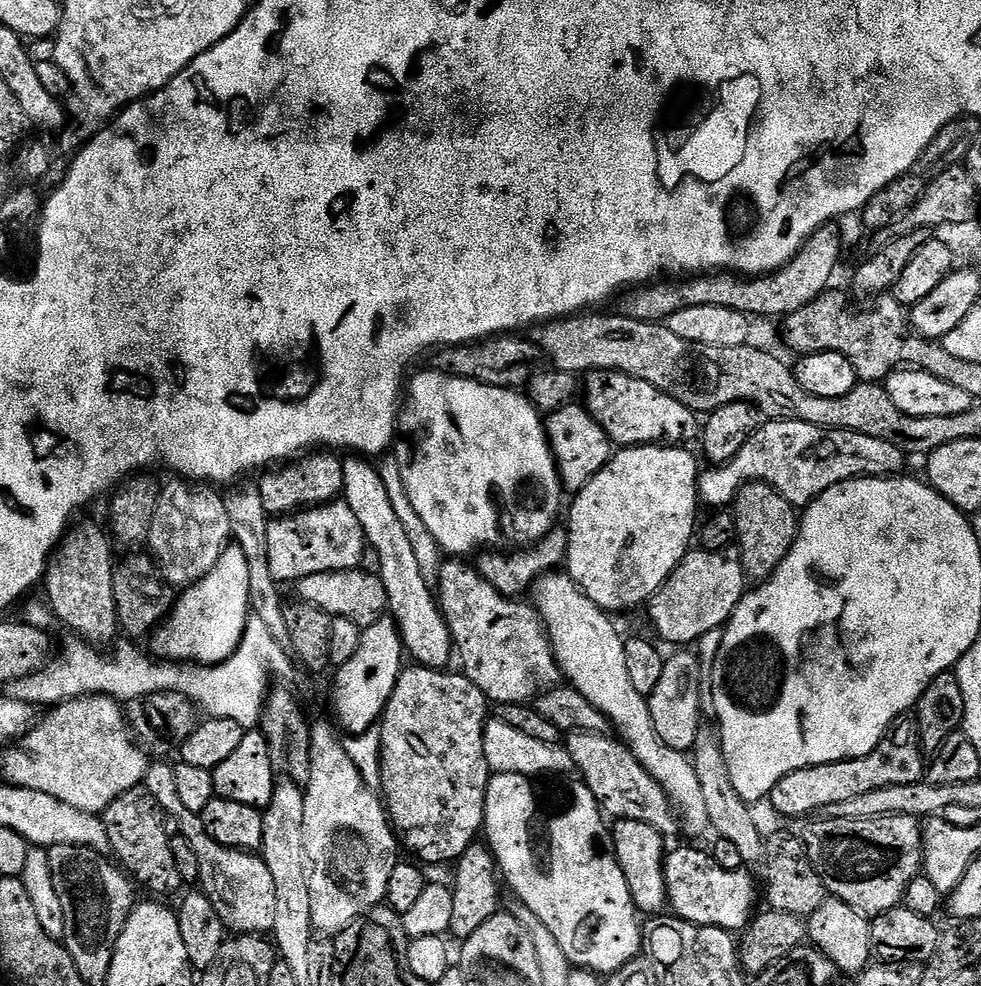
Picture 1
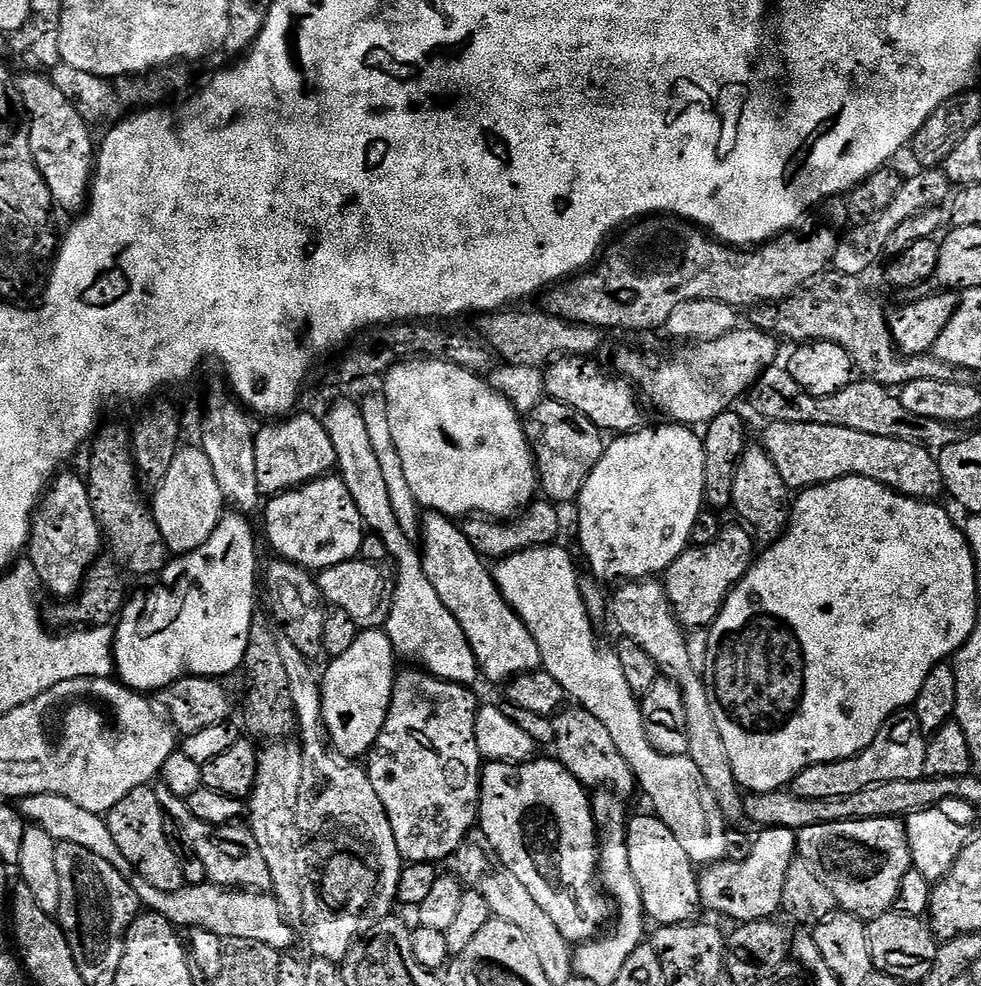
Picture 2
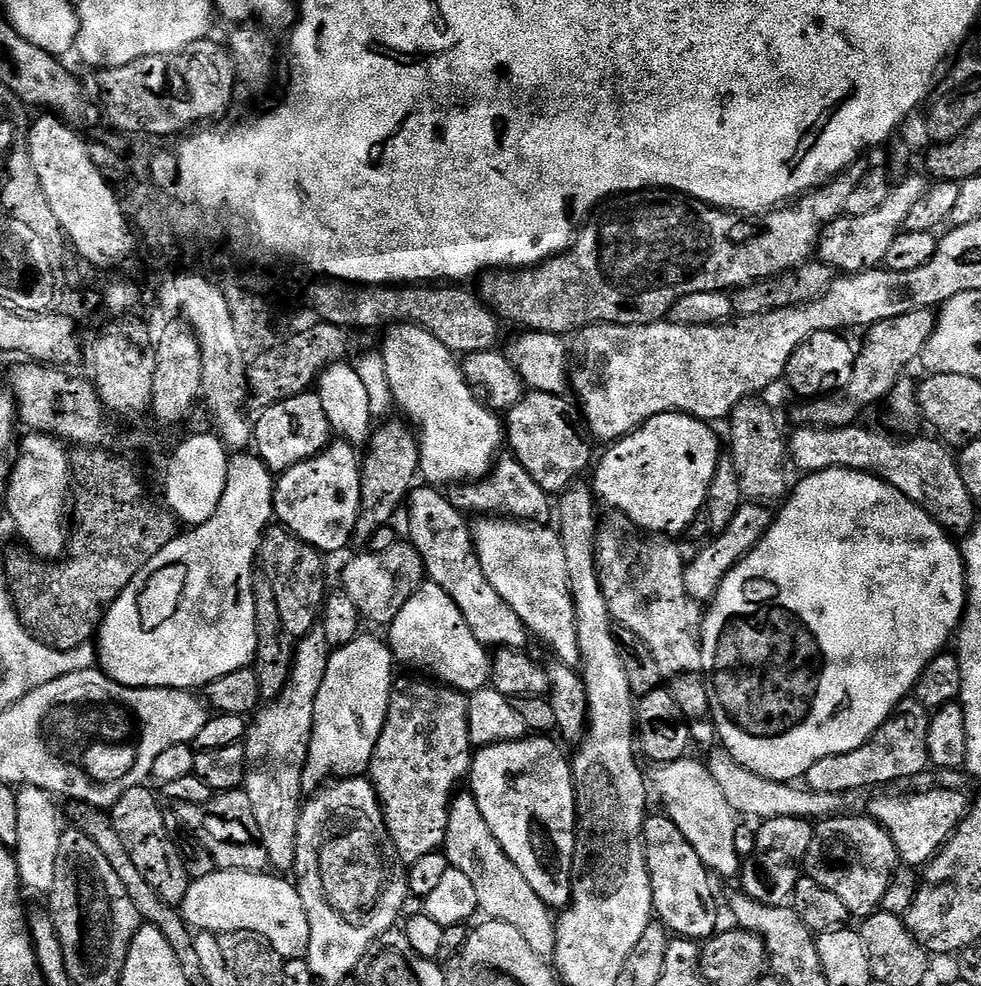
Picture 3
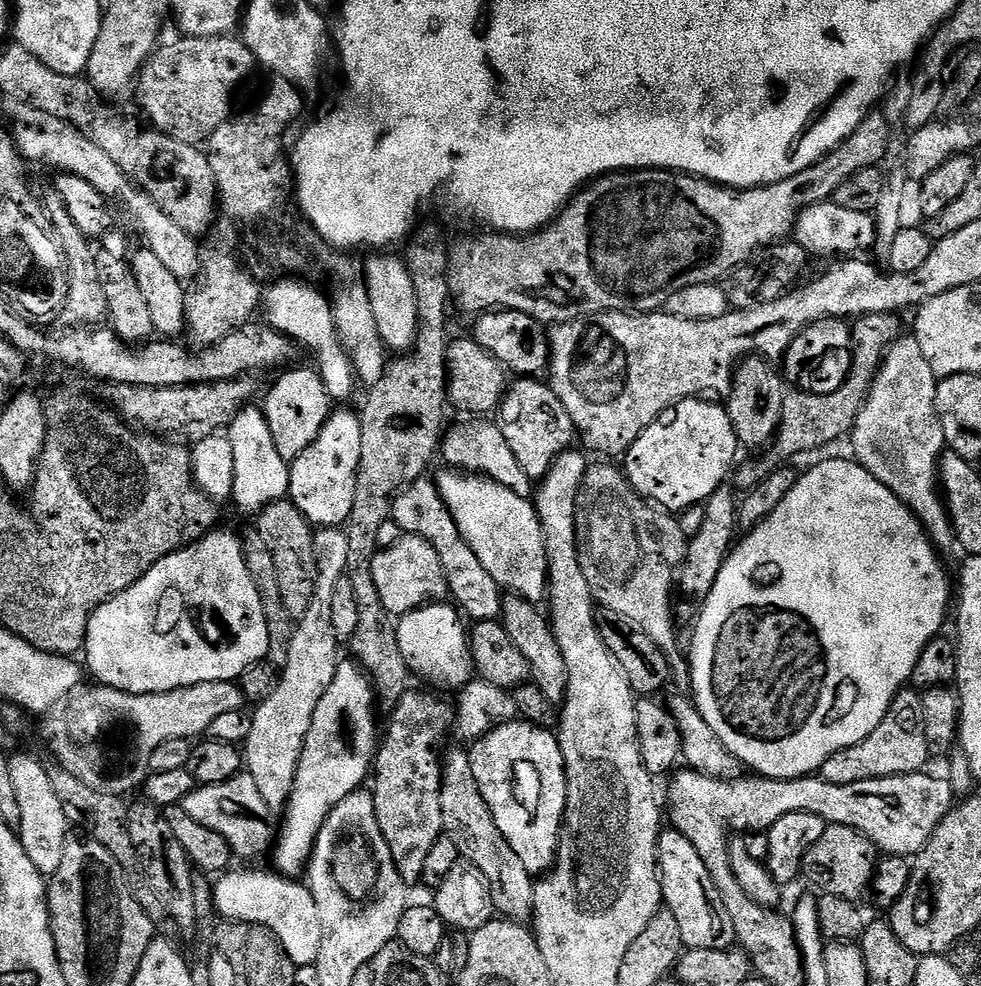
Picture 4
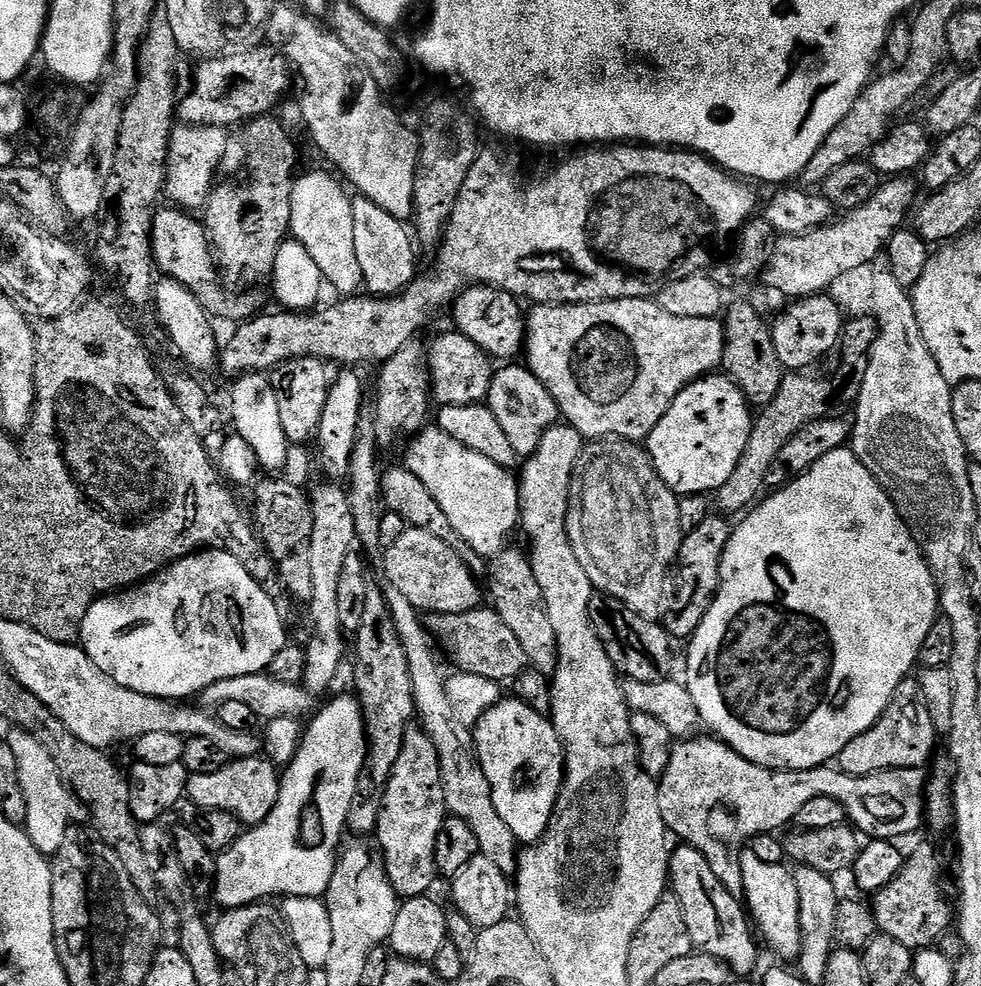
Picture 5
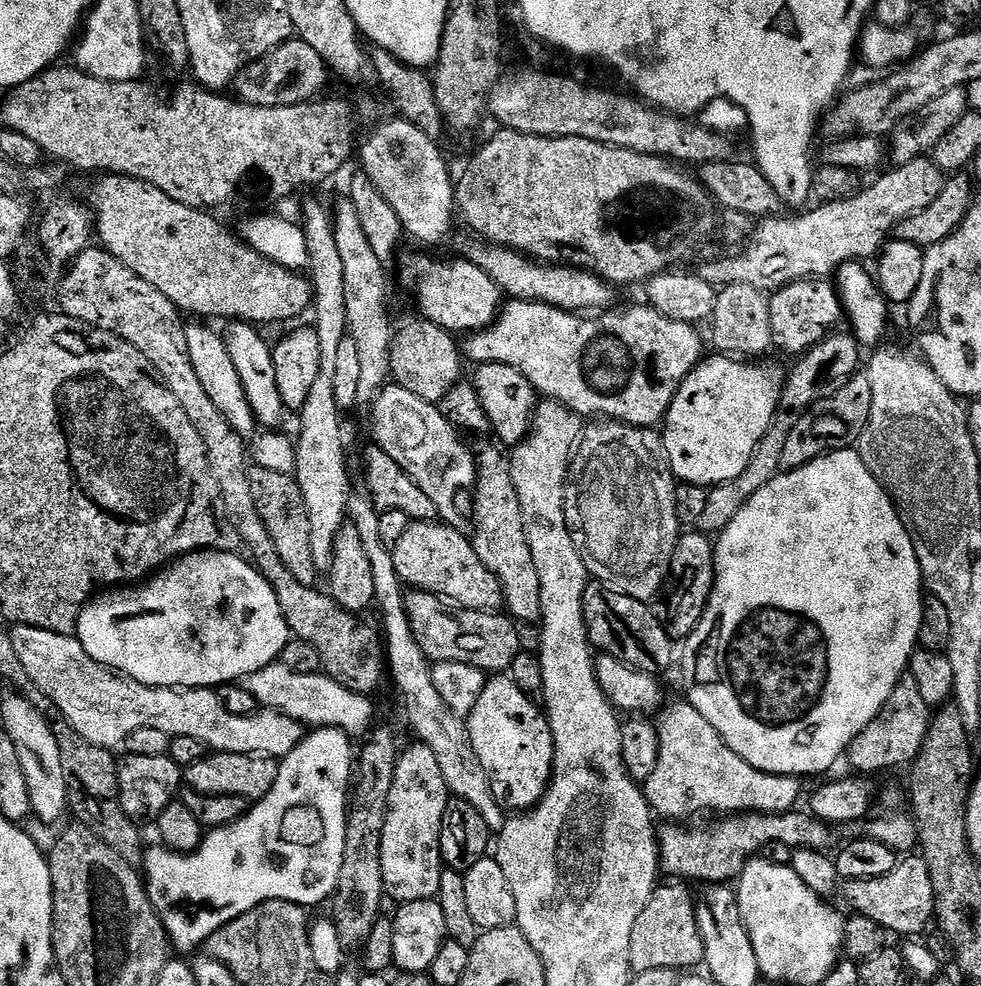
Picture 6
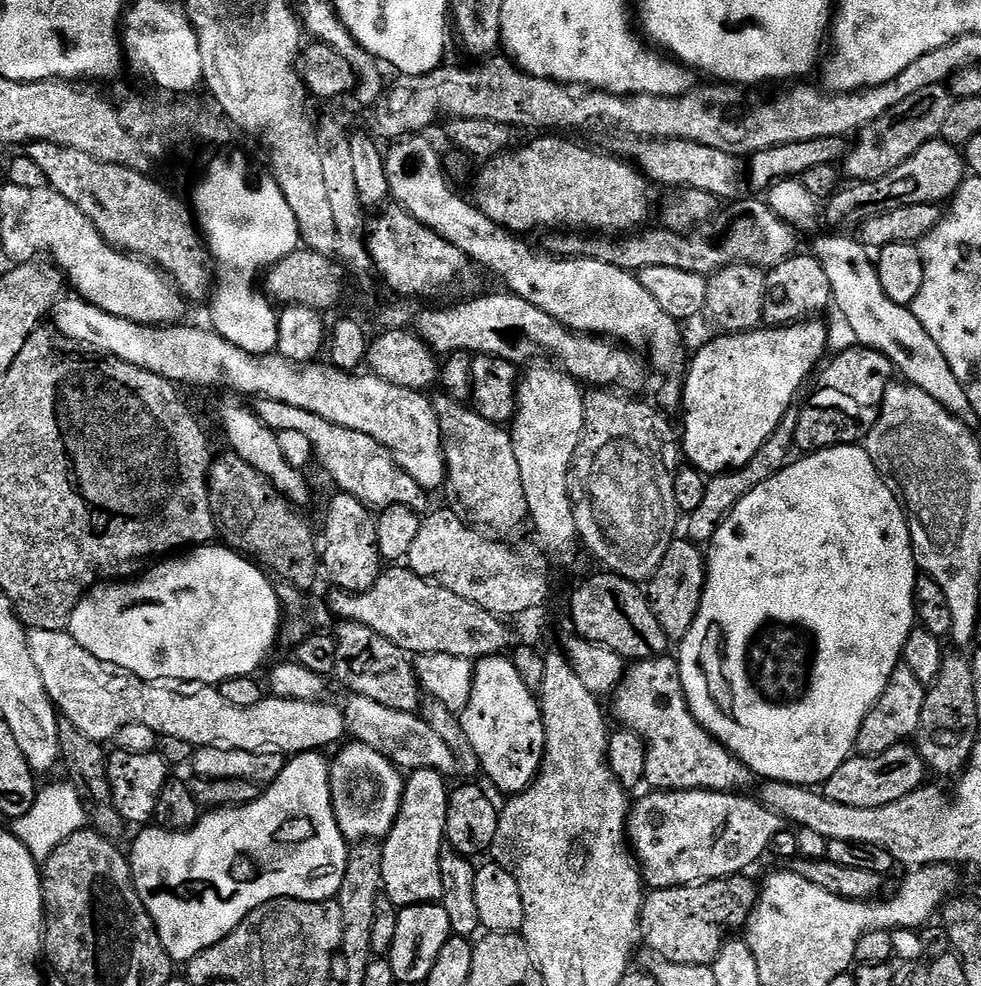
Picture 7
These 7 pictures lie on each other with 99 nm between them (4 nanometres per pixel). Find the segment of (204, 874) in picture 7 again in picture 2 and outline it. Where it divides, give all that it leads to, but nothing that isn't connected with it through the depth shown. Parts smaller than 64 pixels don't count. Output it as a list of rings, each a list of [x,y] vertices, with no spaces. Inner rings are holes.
[[[378,628],[357,631],[350,650],[327,662],[328,669],[322,672],[319,683],[321,714],[331,745],[346,757],[367,757],[386,722],[392,687],[398,675],[398,657],[392,651],[387,631]]]

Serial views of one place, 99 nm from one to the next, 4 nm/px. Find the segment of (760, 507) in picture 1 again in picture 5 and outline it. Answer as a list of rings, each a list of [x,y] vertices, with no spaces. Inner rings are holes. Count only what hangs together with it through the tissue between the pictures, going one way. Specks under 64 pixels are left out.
[[[736,304],[727,309],[723,317],[724,325],[724,358],[723,371],[739,386],[749,405],[763,406],[778,394],[784,383],[786,370],[778,362],[778,353],[774,350],[772,329],[769,321],[760,317],[760,312],[752,304]]]

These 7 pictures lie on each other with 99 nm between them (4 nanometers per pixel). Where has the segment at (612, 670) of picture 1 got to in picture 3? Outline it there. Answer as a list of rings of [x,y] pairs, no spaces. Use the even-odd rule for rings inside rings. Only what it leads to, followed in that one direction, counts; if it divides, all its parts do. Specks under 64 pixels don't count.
[[[480,518],[472,528],[472,541],[476,543],[478,562],[482,562],[482,574],[490,578],[490,586],[502,594],[502,598],[522,618],[529,633],[536,636],[553,652],[559,663],[569,666],[580,664],[580,647],[576,629],[576,611],[572,591],[566,574],[566,550],[562,550],[562,538],[552,526],[533,526],[507,518]],[[685,758],[683,760],[675,760],[674,762],[670,762],[669,764],[659,765],[655,769],[656,771],[656,788],[654,784],[654,792],[660,795],[660,800],[664,804],[665,808],[664,812],[671,820],[674,822],[676,826],[678,826],[678,830],[682,831],[682,836],[686,838],[688,842],[694,847],[695,853],[701,858],[704,865],[707,866],[708,870],[711,873],[714,873],[717,877],[718,875],[724,878],[732,878],[732,880],[737,879],[742,871],[742,858],[737,854],[735,849],[735,835],[737,834],[737,826],[738,826],[738,818],[733,808],[728,804],[728,801],[722,794],[722,789],[718,787],[718,782],[714,782],[714,774],[710,774],[710,770],[708,769],[707,763],[701,762],[700,764],[696,760],[692,760],[693,758]]]

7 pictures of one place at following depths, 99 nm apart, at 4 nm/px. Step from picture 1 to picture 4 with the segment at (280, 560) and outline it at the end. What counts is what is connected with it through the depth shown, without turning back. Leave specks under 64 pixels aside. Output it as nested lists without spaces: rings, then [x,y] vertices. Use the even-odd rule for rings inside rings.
[[[340,406],[337,410],[329,411],[328,421],[322,426],[322,430],[318,430],[318,438],[314,438],[314,442],[310,442],[310,446],[306,446],[306,450],[302,450],[302,454],[298,454],[298,458],[291,461],[288,470],[288,496],[292,504],[298,506],[298,510],[302,510],[302,514],[309,520],[317,529],[322,528],[338,528],[347,525],[350,514],[354,510],[354,490],[356,489],[356,479],[358,478],[358,462],[362,462],[362,422],[359,415],[355,411],[351,412],[348,406]]]

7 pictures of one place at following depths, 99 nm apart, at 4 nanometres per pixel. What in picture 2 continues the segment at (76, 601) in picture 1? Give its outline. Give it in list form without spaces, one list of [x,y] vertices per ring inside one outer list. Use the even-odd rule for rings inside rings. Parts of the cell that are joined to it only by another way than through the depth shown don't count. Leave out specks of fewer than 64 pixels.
[[[61,471],[48,485],[33,515],[26,549],[26,558],[34,562],[41,585],[56,598],[75,597],[84,587],[88,571],[102,556],[100,523],[90,506],[87,483],[68,471]]]

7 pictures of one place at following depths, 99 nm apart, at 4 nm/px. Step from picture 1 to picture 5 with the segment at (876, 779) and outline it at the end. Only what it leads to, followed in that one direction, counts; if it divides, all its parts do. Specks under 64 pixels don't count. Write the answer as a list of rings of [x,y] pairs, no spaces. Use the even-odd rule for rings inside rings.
[[[909,678],[900,683],[898,690],[894,690],[894,698],[888,703],[878,722],[874,722],[870,730],[858,734],[858,738],[846,742],[838,757],[838,767],[851,776],[878,774],[882,770],[899,768],[924,768],[927,760],[933,759],[936,739],[938,733],[934,722],[930,722],[926,702],[922,702],[918,682],[915,678]]]

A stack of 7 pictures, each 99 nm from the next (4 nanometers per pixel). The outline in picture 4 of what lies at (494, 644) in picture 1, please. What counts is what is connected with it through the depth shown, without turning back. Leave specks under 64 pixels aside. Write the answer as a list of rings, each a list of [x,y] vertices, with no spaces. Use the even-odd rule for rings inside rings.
[[[428,479],[416,480],[396,499],[392,507],[391,520],[398,522],[401,533],[422,538],[426,542],[430,542],[430,546],[434,546],[434,550],[438,550],[438,558],[442,558],[442,570],[446,574],[451,599],[455,601],[459,611],[469,621],[471,621],[470,619],[472,622],[496,620],[499,617],[502,603],[500,584],[494,582],[494,578],[490,578],[486,566],[482,566],[482,562],[478,562],[478,554],[474,554],[474,550],[470,550],[466,538],[462,538],[442,494],[436,489],[436,480]]]

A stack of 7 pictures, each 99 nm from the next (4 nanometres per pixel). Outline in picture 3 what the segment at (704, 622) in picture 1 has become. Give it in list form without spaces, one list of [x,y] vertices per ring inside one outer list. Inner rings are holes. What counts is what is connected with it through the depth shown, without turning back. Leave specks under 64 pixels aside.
[[[764,502],[741,503],[738,514],[734,514],[734,518],[730,521],[730,526],[726,526],[726,530],[715,533],[714,538],[709,539],[697,551],[701,552],[693,560],[691,557],[685,563],[684,585],[688,591],[689,601],[711,602],[716,597],[726,574],[730,574],[730,570],[734,570],[734,566],[738,566],[738,562],[742,562],[742,558],[746,558],[746,554],[750,554],[750,550],[754,550],[754,546],[758,546],[758,542],[766,534],[766,530],[770,530],[774,512],[773,509],[768,508],[771,507]]]

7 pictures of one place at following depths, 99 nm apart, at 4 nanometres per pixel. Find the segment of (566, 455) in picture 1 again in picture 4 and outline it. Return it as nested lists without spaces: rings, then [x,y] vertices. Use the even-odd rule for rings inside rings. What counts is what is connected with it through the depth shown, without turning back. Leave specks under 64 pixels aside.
[[[516,378],[507,385],[498,409],[498,423],[514,459],[533,482],[539,482],[550,470],[552,463],[573,447],[578,433],[566,406],[558,402],[558,394],[540,378]]]

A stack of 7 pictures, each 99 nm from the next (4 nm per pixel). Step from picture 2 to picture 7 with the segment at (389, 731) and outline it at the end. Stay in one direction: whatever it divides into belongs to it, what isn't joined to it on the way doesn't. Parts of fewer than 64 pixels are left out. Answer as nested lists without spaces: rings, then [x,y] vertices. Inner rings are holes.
[[[418,770],[407,773],[402,794],[402,807],[394,826],[382,841],[383,895],[397,909],[409,908],[415,904],[435,904],[443,898],[442,873],[439,870],[440,852],[446,845],[446,814],[448,813],[448,794],[450,791],[445,777],[434,770]]]

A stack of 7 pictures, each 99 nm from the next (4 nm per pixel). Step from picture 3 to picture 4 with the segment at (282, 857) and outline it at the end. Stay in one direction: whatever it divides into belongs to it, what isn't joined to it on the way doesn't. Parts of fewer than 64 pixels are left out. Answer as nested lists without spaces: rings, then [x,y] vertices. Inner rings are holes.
[[[343,527],[322,528],[314,535],[314,562],[316,563],[316,589],[314,598],[301,620],[295,621],[292,641],[286,662],[279,673],[274,694],[255,705],[250,722],[250,738],[242,746],[244,768],[247,775],[258,782],[262,798],[274,814],[280,814],[288,807],[288,800],[294,790],[298,774],[298,762],[314,722],[314,710],[322,702],[322,694],[330,690],[334,674],[342,662],[342,642],[334,634],[332,604],[334,586],[345,579],[350,558],[348,533]]]

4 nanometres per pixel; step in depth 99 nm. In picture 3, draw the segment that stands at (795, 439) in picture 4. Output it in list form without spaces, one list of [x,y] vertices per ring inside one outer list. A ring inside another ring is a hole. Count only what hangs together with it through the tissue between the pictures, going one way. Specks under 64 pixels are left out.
[[[927,308],[926,310],[910,310],[910,314],[898,314],[898,318],[886,318],[886,322],[878,322],[877,324],[870,325],[869,328],[863,333],[864,336],[864,345],[859,345],[856,361],[854,362],[854,366],[852,367],[852,380],[846,385],[843,389],[844,396],[840,396],[837,400],[826,400],[828,398],[812,398],[807,402],[801,403],[804,404],[800,408],[800,421],[799,423],[804,426],[815,426],[818,428],[845,428],[847,424],[855,424],[861,418],[860,415],[863,414],[864,408],[868,408],[871,404],[876,403],[878,400],[880,402],[887,401],[888,397],[892,395],[892,387],[894,387],[898,381],[905,375],[904,372],[908,367],[913,363],[914,365],[919,361],[920,355],[924,352],[924,347],[926,346],[926,342],[930,342],[930,338],[934,334],[934,330],[936,329],[936,318],[937,313],[933,311],[931,308]]]

